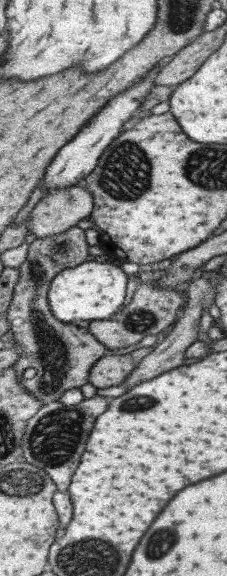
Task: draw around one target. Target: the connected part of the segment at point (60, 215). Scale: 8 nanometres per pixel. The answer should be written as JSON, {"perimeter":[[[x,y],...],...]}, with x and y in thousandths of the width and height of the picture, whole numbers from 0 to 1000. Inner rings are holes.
{"perimeter":[[[326,321],[300,328],[211,330],[203,339],[154,356],[106,387],[128,406],[154,406],[163,413],[264,408],[269,403],[335,392],[366,378],[392,378],[410,354],[410,340],[352,321]]]}

